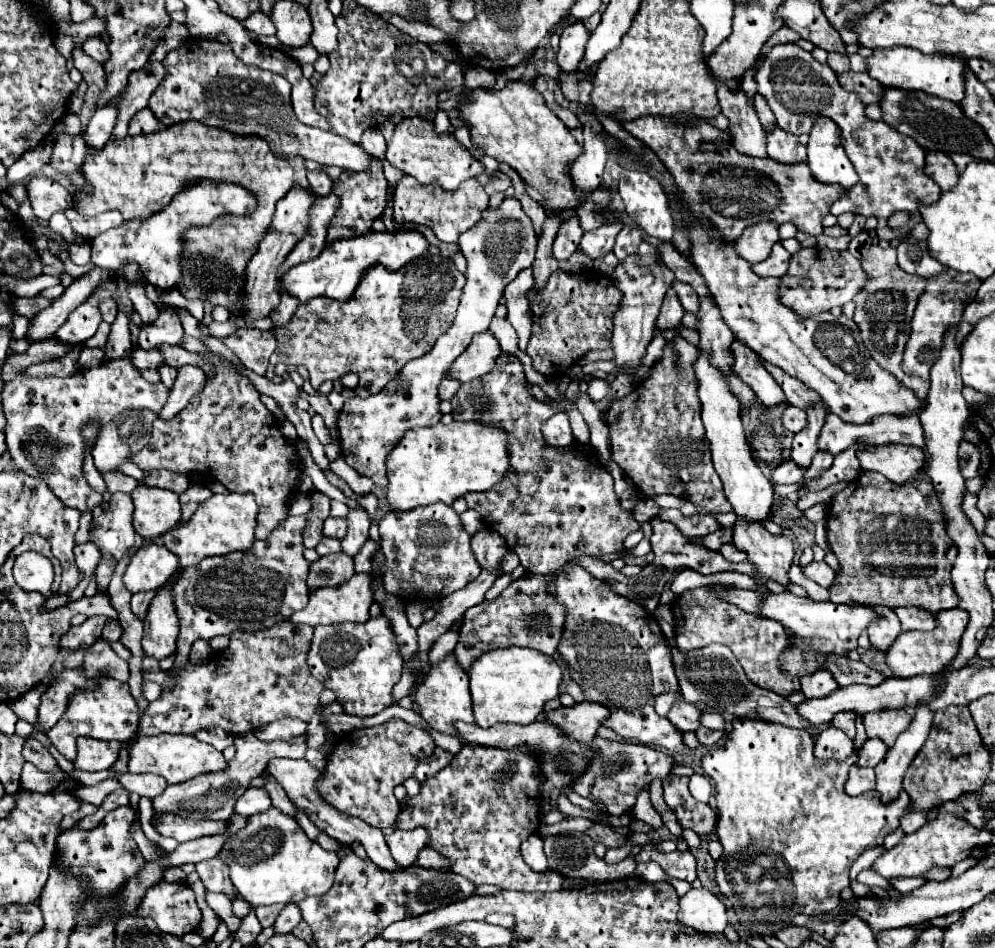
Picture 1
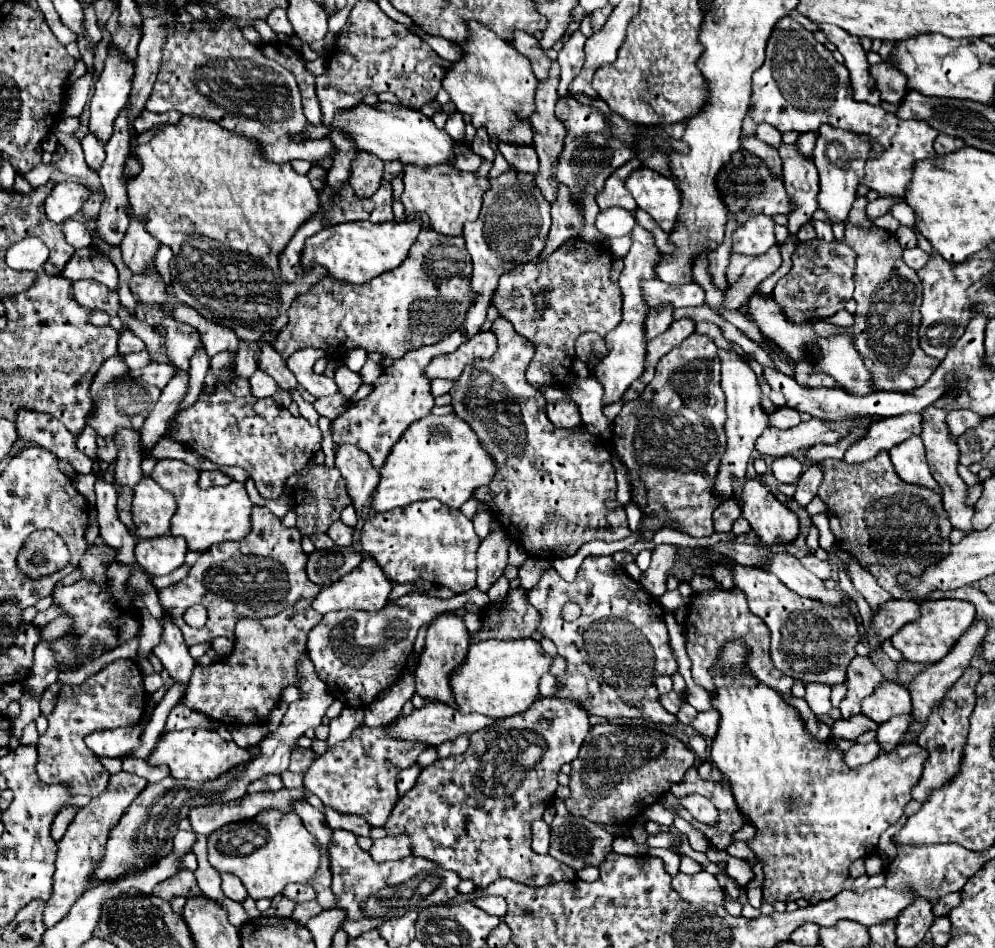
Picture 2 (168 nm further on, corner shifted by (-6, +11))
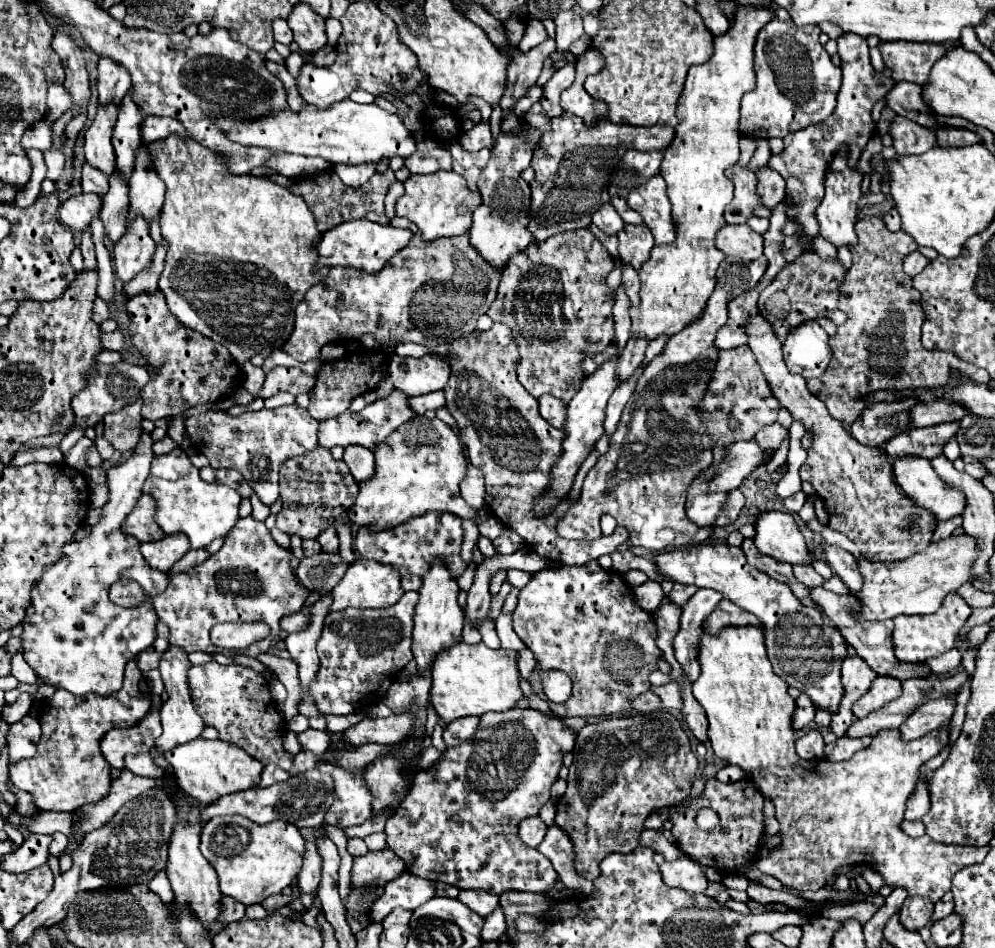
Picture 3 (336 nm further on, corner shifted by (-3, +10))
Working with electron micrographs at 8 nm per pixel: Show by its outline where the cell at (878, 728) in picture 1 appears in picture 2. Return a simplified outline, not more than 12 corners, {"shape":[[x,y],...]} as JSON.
{"shape":[[882,682],[862,700],[862,714],[876,724],[910,714],[904,686]]}

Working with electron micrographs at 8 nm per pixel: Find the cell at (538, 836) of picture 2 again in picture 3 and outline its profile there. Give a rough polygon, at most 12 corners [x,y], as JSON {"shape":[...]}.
{"shape":[[527,817],[519,825],[519,837],[537,847],[547,833],[547,825]]}

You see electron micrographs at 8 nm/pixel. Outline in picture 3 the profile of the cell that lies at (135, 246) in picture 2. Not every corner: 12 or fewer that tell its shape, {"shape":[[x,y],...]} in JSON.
{"shape":[[137,149],[129,179],[129,219],[151,221],[163,207],[165,183]]}

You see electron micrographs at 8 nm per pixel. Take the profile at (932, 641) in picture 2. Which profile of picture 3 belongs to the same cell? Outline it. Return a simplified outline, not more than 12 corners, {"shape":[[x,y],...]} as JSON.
{"shape":[[957,593],[933,615],[895,617],[895,657],[949,651],[971,615]]}

